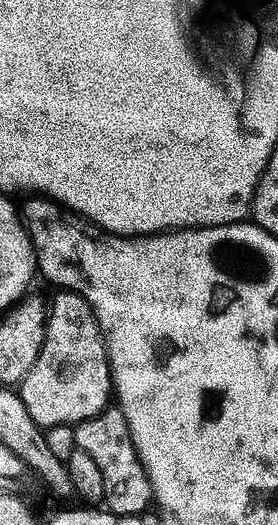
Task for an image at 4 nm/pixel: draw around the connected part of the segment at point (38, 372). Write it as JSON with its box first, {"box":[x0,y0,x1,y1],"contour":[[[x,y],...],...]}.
{"box":[20,290,114,430],"contour":[[[69,290],[56,295],[49,307],[43,350],[20,385],[22,402],[29,416],[44,430],[90,421],[109,408],[114,394],[105,336],[91,304]]]}

